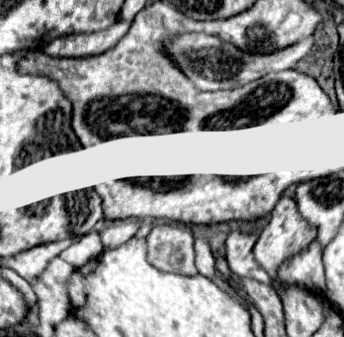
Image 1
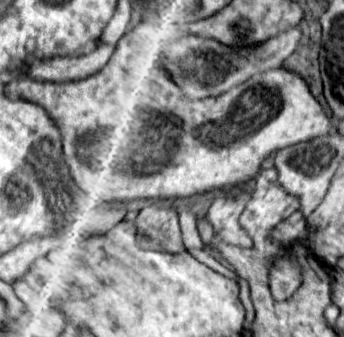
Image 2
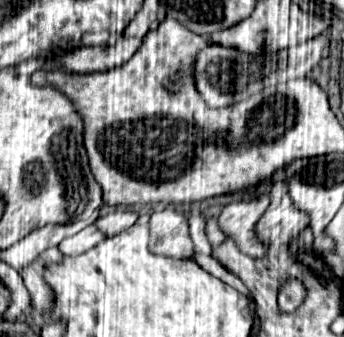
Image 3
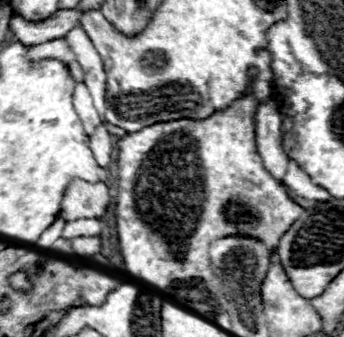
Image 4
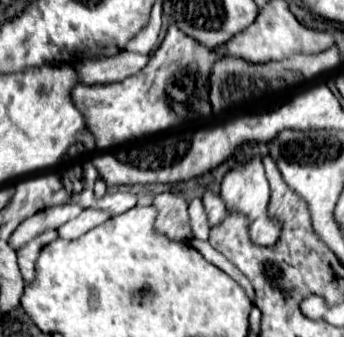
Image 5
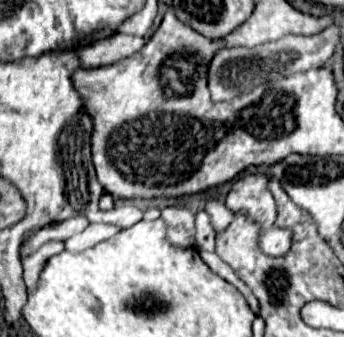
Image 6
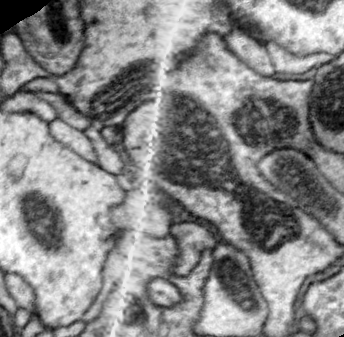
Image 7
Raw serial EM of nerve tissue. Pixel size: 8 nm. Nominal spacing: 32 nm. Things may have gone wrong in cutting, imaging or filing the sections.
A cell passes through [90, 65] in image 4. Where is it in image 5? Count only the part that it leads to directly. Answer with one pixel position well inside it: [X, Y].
[54, 218]

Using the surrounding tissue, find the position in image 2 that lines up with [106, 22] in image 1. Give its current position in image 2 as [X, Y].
[87, 49]

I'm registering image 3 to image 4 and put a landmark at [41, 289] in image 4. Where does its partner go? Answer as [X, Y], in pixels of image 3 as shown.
[296, 277]

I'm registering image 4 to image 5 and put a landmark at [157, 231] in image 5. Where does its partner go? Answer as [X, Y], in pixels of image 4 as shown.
[73, 187]

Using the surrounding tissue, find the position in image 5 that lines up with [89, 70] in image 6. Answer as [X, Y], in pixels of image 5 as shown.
[93, 85]

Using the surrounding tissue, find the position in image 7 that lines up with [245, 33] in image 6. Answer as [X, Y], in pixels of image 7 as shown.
[327, 159]

